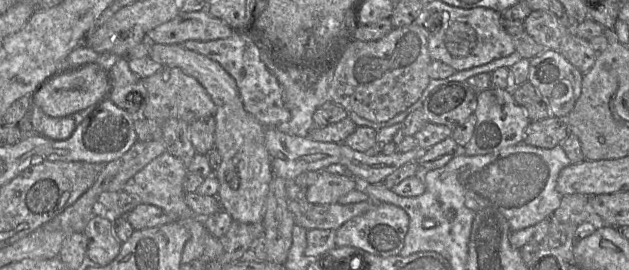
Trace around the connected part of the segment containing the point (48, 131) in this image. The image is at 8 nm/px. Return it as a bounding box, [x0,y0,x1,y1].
[32,96,95,140]

